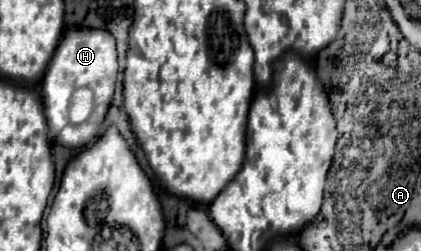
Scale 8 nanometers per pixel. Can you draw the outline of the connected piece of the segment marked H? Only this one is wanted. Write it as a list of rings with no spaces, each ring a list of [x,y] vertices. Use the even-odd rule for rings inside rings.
[[[74,28],[74,30],[65,31],[64,38],[60,40],[54,52],[54,58],[50,60],[44,80],[42,80],[42,102],[46,110],[50,138],[54,142],[68,148],[78,148],[78,146],[88,144],[96,136],[98,126],[104,120],[104,114],[112,102],[116,74],[118,74],[116,42],[108,30]],[[80,88],[88,88],[92,92],[92,112],[84,122],[74,124],[70,120],[72,96]]]

